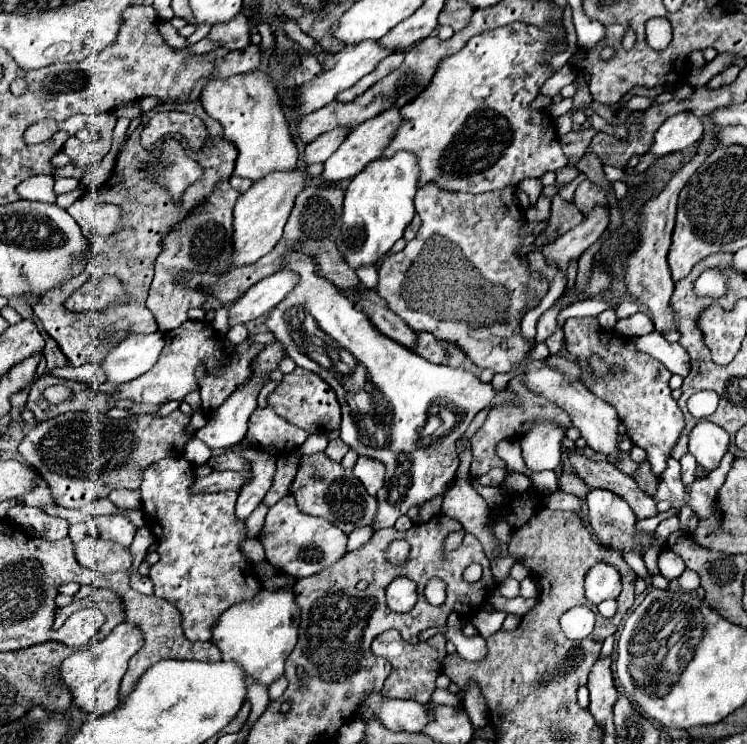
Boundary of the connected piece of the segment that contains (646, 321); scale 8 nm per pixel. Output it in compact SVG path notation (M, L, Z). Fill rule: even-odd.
M638 312L628 318L618 320L614 330L617 334L630 338L651 333L655 327L647 315Z

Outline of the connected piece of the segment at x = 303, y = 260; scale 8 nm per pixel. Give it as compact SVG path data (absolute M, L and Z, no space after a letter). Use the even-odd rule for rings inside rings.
M290 253L286 269L300 273L300 283L280 305L276 305L266 325L286 347L288 357L298 367L318 373L336 391L342 405L340 439L358 455L378 459L386 465L386 483L376 495L378 513L372 529L394 527L396 519L404 515L412 505L422 505L430 497L444 493L458 469L458 455L454 447L456 439L464 435L466 427L478 411L508 401L508 393L500 391L498 395L494 395L492 385L482 383L476 375L464 369L452 369L448 365L434 365L430 361L424 361L408 347L402 347L386 335L380 335L380 331L372 327L368 317L358 311L352 301L348 301L348 297L338 293L338 289L330 281L314 275L314 261L310 257L304 257L302 253ZM306 319L312 319L312 323L322 333L330 335L336 343L348 349L358 359L358 363L368 369L372 383L372 387L366 389L366 393L370 395L368 411L358 413L356 407L346 405L346 389L340 385L338 377L324 367L314 367L314 361L300 349L300 333L308 333ZM432 415L442 419L442 429L434 433L422 433Z

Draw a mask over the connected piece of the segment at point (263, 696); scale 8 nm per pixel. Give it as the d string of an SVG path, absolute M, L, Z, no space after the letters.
M248 679L248 701L252 705L252 711L250 711L250 717L248 717L248 723L254 725L254 721L264 713L264 709L268 707L268 689L264 685L258 685L256 681Z

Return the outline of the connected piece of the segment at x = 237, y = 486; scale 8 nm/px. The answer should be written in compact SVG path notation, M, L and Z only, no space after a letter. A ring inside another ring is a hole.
M212 471L206 477L196 477L192 485L192 493L216 493L216 491L240 491L244 485L242 473L232 471Z

